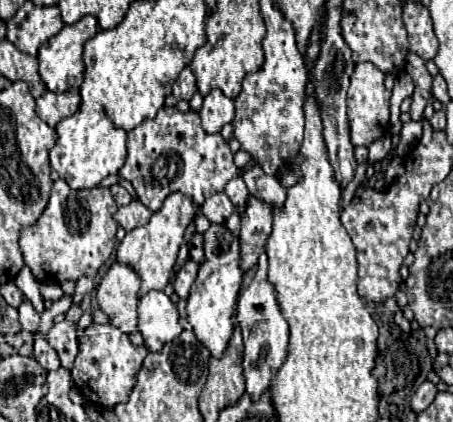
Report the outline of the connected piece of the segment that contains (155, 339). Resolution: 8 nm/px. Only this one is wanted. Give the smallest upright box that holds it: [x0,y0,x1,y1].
[137,291,183,353]

